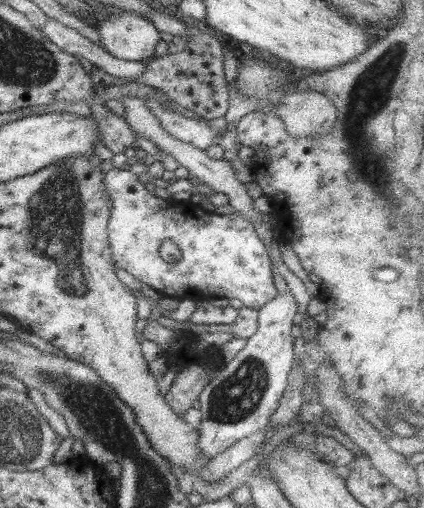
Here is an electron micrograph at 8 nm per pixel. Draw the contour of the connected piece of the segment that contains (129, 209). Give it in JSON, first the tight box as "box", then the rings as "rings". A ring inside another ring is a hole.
{"box":[104,169,279,311],"rings":[[[112,169],[107,172],[107,175],[104,177],[105,187],[109,197],[111,198],[112,207],[111,207],[111,217],[108,225],[108,238],[110,243],[110,248],[112,249],[112,258],[115,260],[115,264],[118,268],[122,270],[126,270],[137,278],[140,282],[144,282],[144,284],[148,284],[148,286],[152,286],[162,297],[174,297],[179,301],[184,299],[189,300],[197,300],[200,301],[202,299],[216,299],[216,298],[238,298],[240,302],[243,302],[244,307],[250,307],[254,310],[259,311],[267,302],[270,302],[275,299],[275,297],[279,294],[276,290],[276,286],[274,285],[272,273],[274,271],[274,266],[271,262],[271,257],[269,256],[269,252],[266,250],[266,246],[260,240],[254,225],[247,219],[244,218],[241,214],[238,213],[230,213],[227,215],[220,215],[206,209],[203,209],[199,205],[195,205],[190,201],[181,202],[176,201],[174,198],[170,199],[170,201],[165,201],[156,195],[152,195],[150,191],[148,191],[145,187],[145,183],[140,181],[139,176],[132,173],[130,170],[126,169]],[[164,241],[172,241],[181,252],[181,259],[177,262],[169,262],[165,261],[160,256],[160,247]]]}

